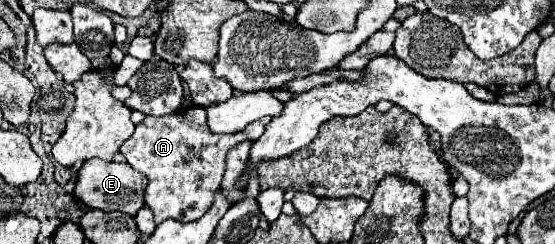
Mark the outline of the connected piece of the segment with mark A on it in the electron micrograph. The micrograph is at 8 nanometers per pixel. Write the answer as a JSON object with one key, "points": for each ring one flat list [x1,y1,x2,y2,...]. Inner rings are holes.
{"points":[[189,106,163,118,147,116,135,126,133,136,121,144,119,152,125,156,127,164,147,176,149,184,145,188,145,204,155,212,157,224,167,218,195,222,211,208,213,194,221,188,227,152,243,140,255,142,269,120,271,118,255,120,235,134,215,134,207,128,205,108]]}

